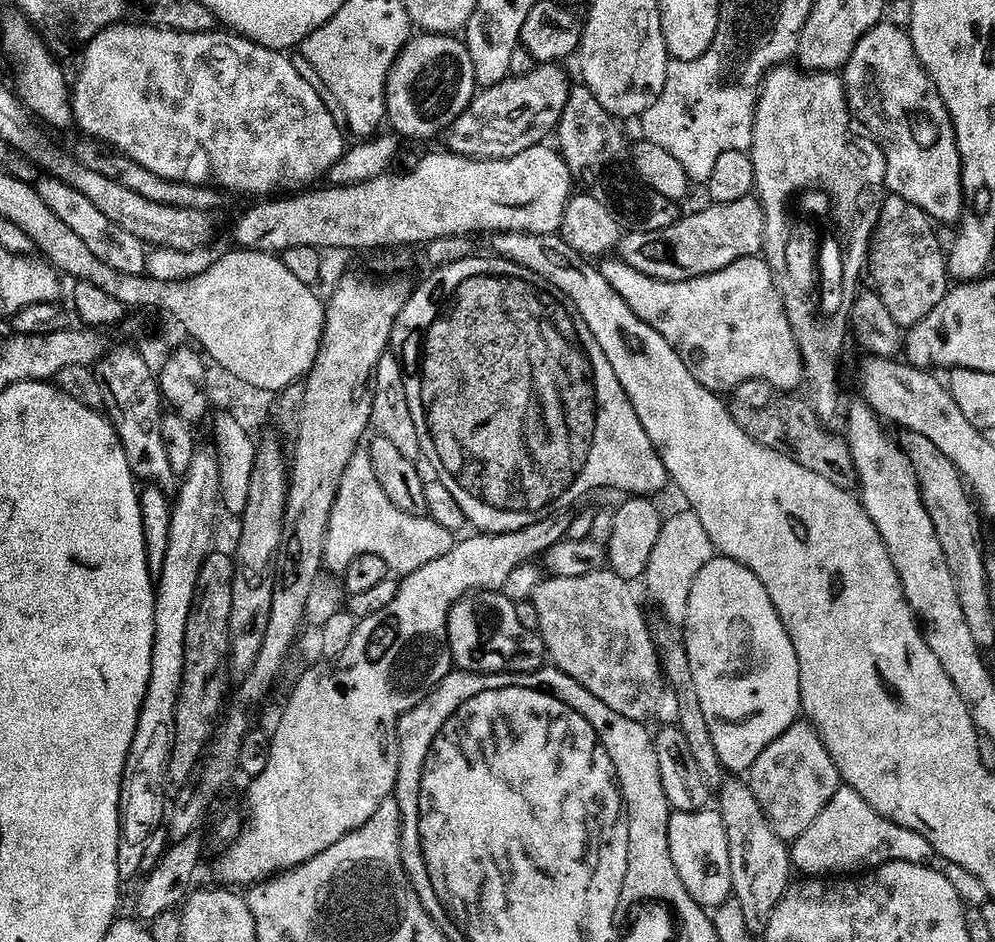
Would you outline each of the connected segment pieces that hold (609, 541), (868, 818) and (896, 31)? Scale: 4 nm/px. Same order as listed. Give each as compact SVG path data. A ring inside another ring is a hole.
M631 497L607 520L602 529L598 528L581 537L583 544L596 544L606 554L604 571L610 571L629 582L643 579L647 575L649 560L653 556L657 540L664 527L664 517L657 510L655 501L647 497Z
M842 786L834 794L834 798L818 814L818 818L801 836L791 845L792 862L797 869L804 867L804 854L802 848L808 852L808 848L814 848L816 852L822 852L822 846L840 844L840 858L844 856L844 866L840 866L840 878L849 874L864 874L869 870L881 868L884 864L893 864L901 860L911 864L923 864L931 861L934 844L923 831L911 832L900 824L895 824L887 815L878 818L862 798L858 798L858 790L855 787Z
M881 22L875 28L871 28L861 40L854 50L854 54L850 57L846 67L842 72L842 79L845 89L848 93L849 106L852 109L852 115L857 121L860 120L869 128L871 135L881 145L885 154L885 161L888 169L885 174L883 183L888 186L889 190L896 196L901 196L905 205L912 205L921 208L922 211L933 217L936 222L941 225L955 225L957 221L963 217L966 211L966 201L964 199L964 183L962 182L962 164L960 162L960 151L958 150L958 142L956 141L956 131L952 125L952 116L948 112L946 102L942 98L942 94L937 90L936 83L932 81L932 77L928 75L928 71L922 66L922 62L918 58L918 54L914 50L914 42L911 35L907 31L904 32L896 24L888 24L889 22Z

